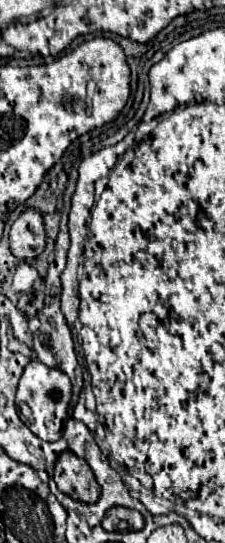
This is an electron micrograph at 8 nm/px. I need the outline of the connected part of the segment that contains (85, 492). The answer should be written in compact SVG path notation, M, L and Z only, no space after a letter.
M62 452L54 464L54 482L60 492L80 502L96 502L100 498L100 486L90 466L72 452Z

